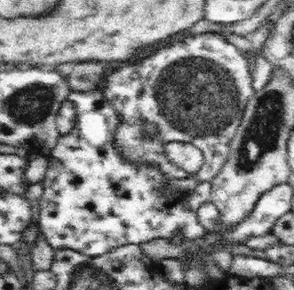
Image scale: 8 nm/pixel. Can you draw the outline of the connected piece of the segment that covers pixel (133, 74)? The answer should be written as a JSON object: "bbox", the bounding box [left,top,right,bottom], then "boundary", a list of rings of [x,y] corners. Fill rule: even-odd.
{"bbox":[102,32,254,182],"boundary":[[[221,32],[203,33],[197,37],[185,37],[181,43],[173,43],[171,47],[159,49],[150,56],[134,64],[124,65],[121,69],[113,70],[107,77],[102,94],[118,111],[122,112],[125,123],[118,127],[118,147],[125,148],[126,155],[131,160],[142,160],[142,163],[156,163],[162,171],[172,179],[183,180],[189,175],[174,165],[164,154],[164,145],[171,142],[193,144],[204,153],[203,167],[196,174],[200,182],[211,182],[221,172],[223,164],[230,154],[230,143],[236,129],[242,120],[248,99],[254,94],[251,87],[251,58],[242,54],[236,45],[229,43]],[[150,120],[158,124],[158,138],[147,142],[139,134],[139,121]]]}

